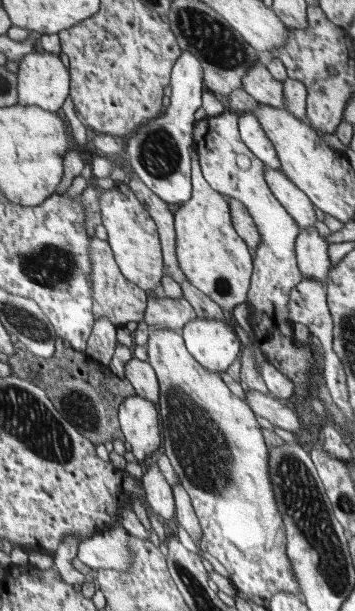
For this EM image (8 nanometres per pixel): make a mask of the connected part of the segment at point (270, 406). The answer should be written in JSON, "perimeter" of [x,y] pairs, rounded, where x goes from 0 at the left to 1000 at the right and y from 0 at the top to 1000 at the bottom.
{"perimeter":[[[701,637],[693,655],[721,679],[744,682],[772,699],[789,699],[789,702],[820,705],[837,712],[845,704],[845,691],[856,687],[845,676],[794,663],[777,650],[755,643],[741,645],[727,638]]]}

